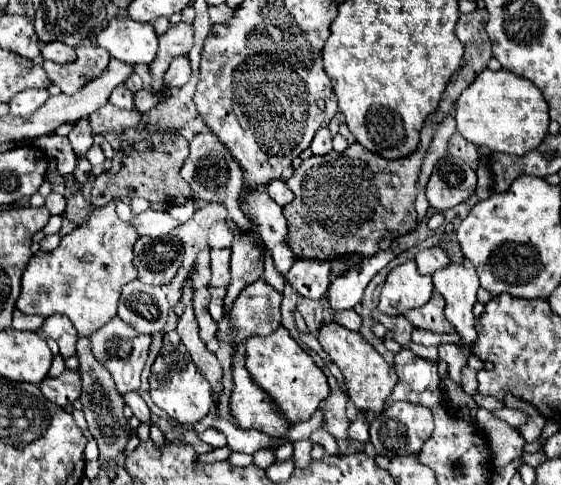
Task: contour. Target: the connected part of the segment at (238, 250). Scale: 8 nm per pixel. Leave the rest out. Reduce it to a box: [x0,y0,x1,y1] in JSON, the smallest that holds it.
[223,233,263,313]

